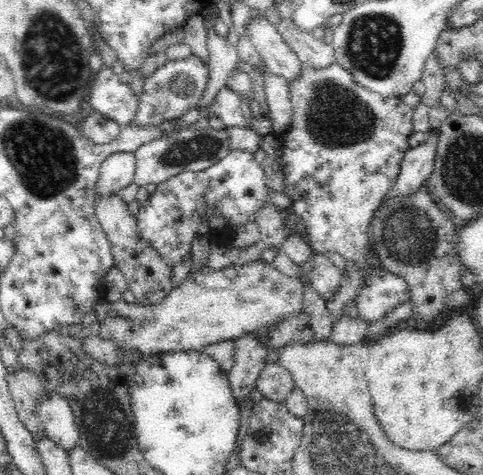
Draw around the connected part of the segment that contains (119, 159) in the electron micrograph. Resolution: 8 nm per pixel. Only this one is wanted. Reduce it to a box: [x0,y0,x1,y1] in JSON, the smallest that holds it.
[96,152,136,196]

